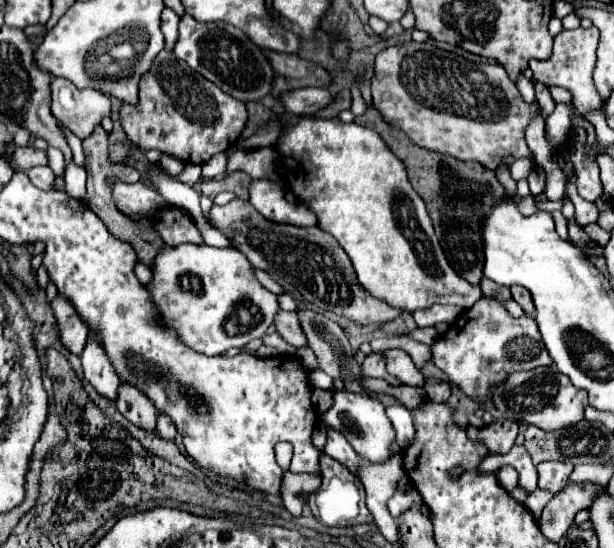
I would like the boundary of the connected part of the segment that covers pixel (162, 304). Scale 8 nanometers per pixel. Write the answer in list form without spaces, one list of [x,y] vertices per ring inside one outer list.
[[[180,243],[176,247],[162,245],[152,265],[152,281],[144,287],[146,291],[150,291],[150,299],[158,313],[160,325],[174,331],[178,339],[186,343],[186,347],[202,355],[222,355],[232,347],[242,347],[252,339],[262,337],[276,311],[280,309],[276,295],[258,283],[252,273],[252,265],[234,247],[218,249],[206,243]]]

